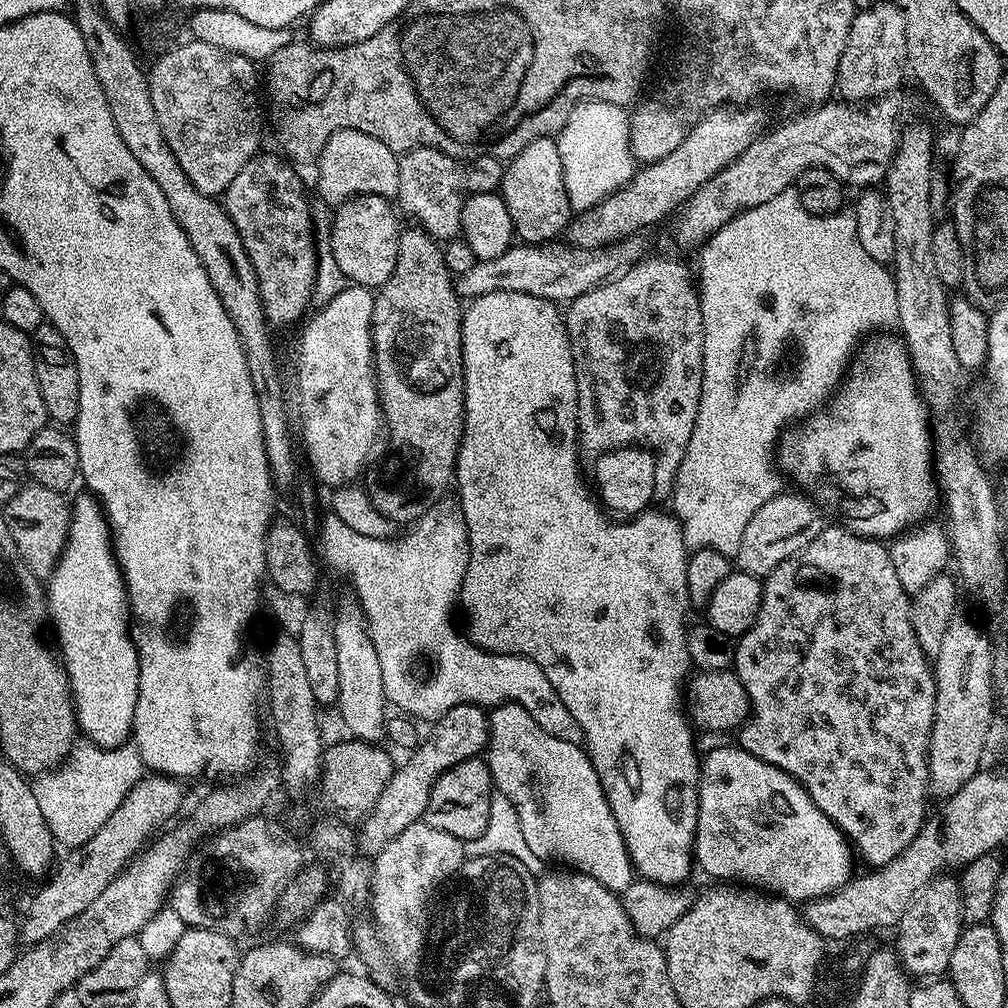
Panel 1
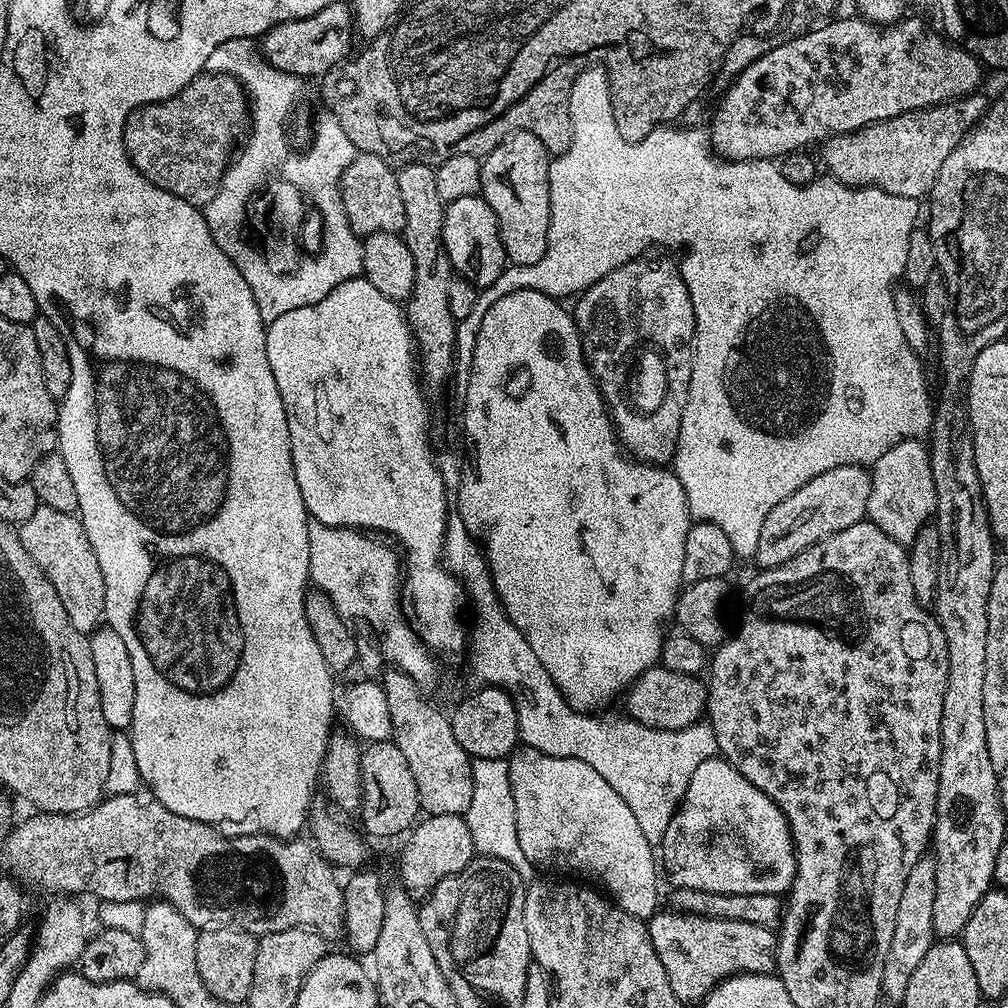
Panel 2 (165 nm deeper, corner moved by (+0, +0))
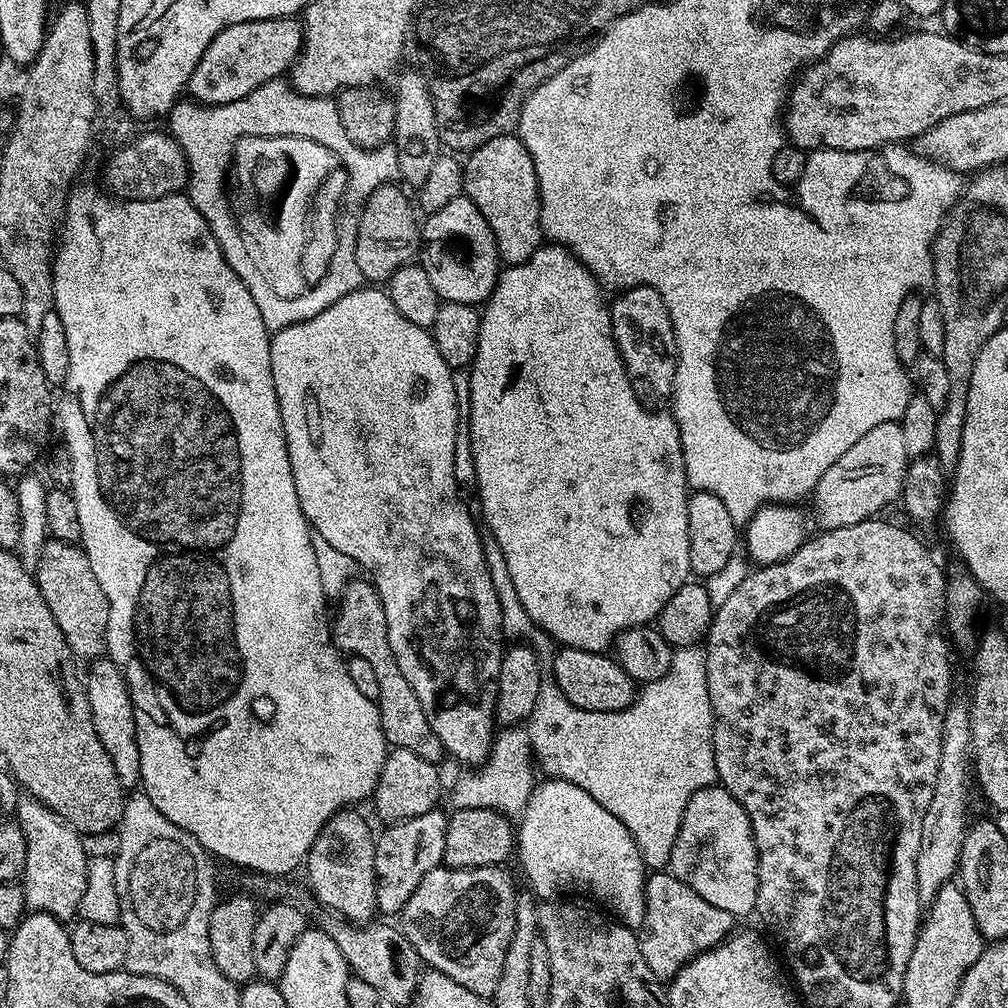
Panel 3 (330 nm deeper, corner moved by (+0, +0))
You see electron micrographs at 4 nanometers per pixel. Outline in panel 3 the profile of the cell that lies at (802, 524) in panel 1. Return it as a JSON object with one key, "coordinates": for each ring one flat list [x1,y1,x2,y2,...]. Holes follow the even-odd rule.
{"coordinates":[[895,420,882,422,869,430,822,478,818,478,816,487,810,493,812,508,816,511,816,520,821,529,854,526,863,520,870,520,881,515,887,504,900,500,900,491,906,478,910,457,906,450,905,437,899,423]]}

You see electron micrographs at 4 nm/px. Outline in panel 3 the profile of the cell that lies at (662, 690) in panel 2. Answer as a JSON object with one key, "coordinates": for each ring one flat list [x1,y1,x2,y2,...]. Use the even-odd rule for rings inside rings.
{"coordinates":[[565,647,559,651,552,660,550,676,575,708,591,712,617,712,636,701,637,681,632,680,630,674,626,674,626,670,622,670,620,663,611,655]]}

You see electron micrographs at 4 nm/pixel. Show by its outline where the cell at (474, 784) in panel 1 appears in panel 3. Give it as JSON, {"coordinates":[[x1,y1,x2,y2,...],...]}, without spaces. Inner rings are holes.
{"coordinates":[[353,578,344,586,344,593,338,597,340,609,331,621,333,637,338,638,341,653,351,654,358,658,366,658,378,678,378,698,376,704,382,724,382,734,392,748,414,750,418,758,426,758,433,762,445,759,446,753,438,734,426,722,426,714,422,710,422,702,418,702,418,694,414,694,414,686,406,682,406,674,402,674,402,666,398,666,398,658,394,658,394,650,390,646,386,628,386,610,382,610,382,602,372,581,367,578]]}

